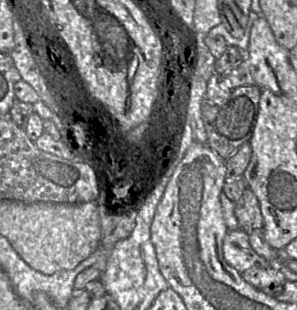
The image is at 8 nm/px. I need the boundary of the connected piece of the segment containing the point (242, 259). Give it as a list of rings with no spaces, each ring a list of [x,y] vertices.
[[[242,229],[229,230],[223,240],[223,256],[226,262],[240,273],[252,268],[279,268],[281,261],[268,261],[257,254]]]

